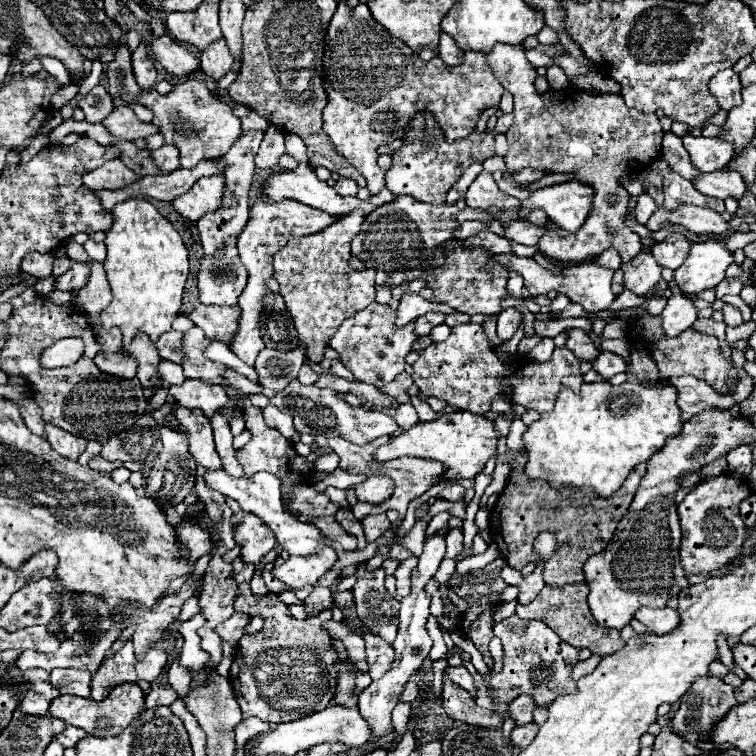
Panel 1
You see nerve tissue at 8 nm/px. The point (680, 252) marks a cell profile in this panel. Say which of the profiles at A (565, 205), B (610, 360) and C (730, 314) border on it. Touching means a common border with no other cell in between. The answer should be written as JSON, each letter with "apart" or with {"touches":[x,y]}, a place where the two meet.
{"A":"apart","B":"apart","C":"apart"}

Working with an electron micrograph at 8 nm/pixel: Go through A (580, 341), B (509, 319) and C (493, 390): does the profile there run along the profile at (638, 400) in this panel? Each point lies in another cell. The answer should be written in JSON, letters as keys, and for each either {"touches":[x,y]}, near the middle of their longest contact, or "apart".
{"A":"apart","B":"apart","C":{"touches":[560,391]}}

